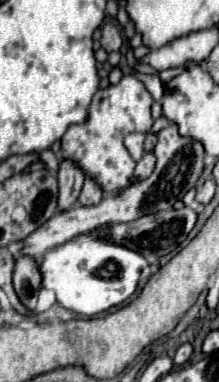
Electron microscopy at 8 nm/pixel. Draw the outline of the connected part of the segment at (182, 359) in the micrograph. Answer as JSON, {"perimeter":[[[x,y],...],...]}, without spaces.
{"perimeter":[[[184,343],[177,348],[175,352],[175,365],[181,366],[190,359],[193,354],[193,346],[189,343]]]}

